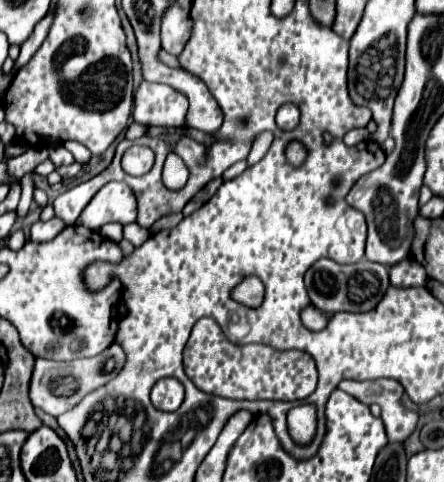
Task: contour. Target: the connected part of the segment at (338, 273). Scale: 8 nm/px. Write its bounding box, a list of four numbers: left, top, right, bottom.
[306,258,390,312]

